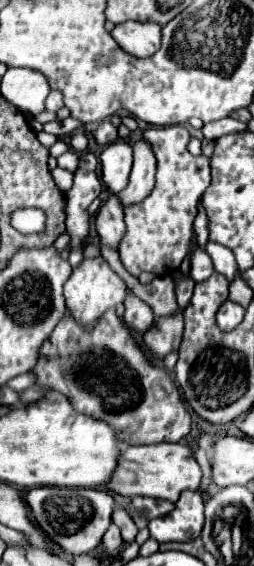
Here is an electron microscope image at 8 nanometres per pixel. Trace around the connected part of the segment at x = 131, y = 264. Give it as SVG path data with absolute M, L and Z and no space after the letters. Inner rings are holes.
M182 124L150 128L144 132L144 140L152 144L158 160L156 186L142 202L124 206L126 234L118 244L118 252L120 262L132 276L140 276L142 272L170 276L180 268L182 260L190 252L194 238L192 222L198 214L198 200L210 184L210 160L206 156L192 156L188 152L186 146L190 132Z

